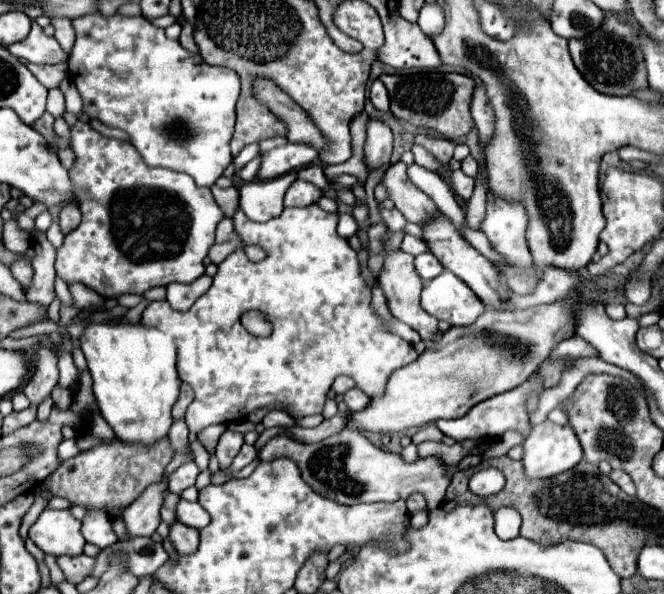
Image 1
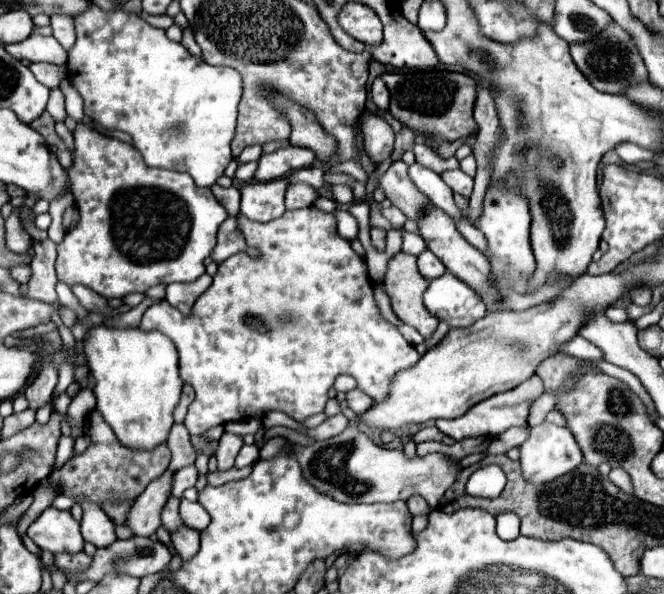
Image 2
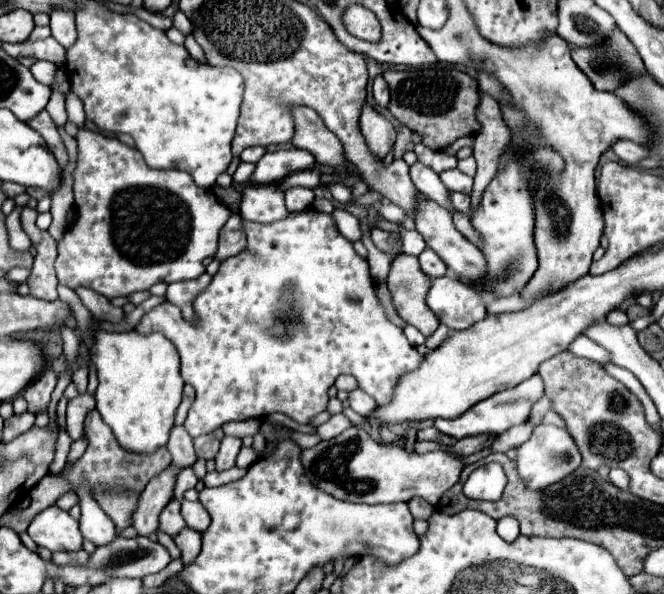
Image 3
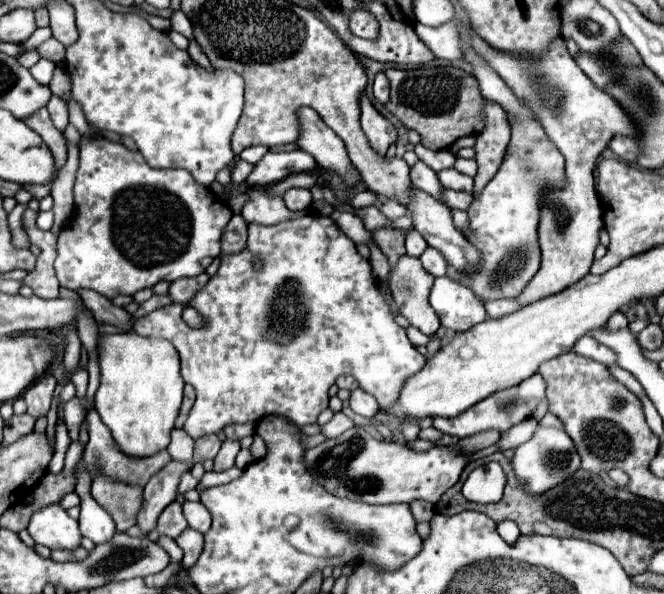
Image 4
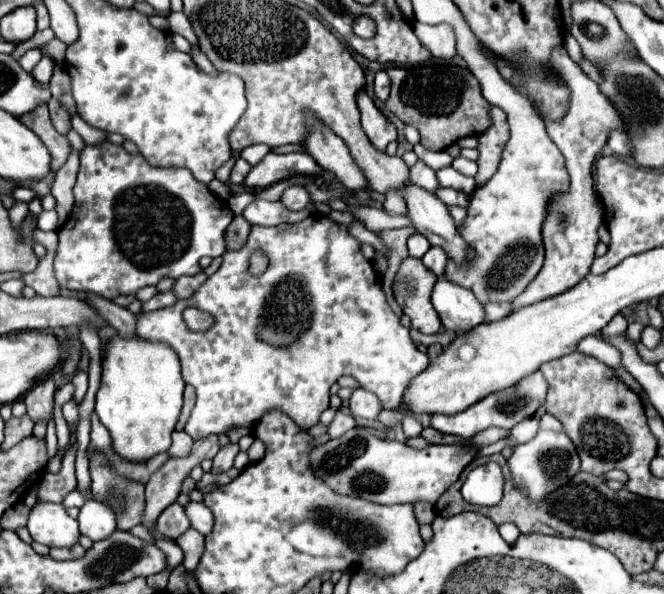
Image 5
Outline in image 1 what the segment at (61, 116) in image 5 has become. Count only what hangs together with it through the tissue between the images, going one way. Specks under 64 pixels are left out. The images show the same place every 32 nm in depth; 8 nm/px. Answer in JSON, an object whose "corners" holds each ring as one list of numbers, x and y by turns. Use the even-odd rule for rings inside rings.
{"corners":[[52,88,48,90,48,104,46,104,46,110,58,118,64,114,64,94,60,88]]}

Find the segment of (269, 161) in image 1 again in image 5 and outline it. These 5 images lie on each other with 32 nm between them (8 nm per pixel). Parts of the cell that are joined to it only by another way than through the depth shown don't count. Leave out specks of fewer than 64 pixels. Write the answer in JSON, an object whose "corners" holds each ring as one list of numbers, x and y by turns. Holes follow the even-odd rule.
{"corners":[[268,152,268,156,264,156,264,160,256,164,252,172,246,176,246,186,250,190,262,190,296,174,318,176,322,174,322,168,308,152,290,152,290,154]]}

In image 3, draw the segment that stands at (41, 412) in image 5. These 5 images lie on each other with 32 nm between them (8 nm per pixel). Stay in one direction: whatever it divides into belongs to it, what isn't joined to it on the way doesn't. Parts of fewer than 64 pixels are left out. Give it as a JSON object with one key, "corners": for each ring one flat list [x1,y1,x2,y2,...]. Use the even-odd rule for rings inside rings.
{"corners":[[46,364,44,370,42,370,42,374,40,374,40,378,38,378,34,384,26,386,24,398,26,398,26,402,28,402,28,410,30,410,30,412,36,414,36,412,48,408,48,404,50,404,50,394,52,394,52,390,54,390,54,386,56,386,56,380,58,380,56,372]]}

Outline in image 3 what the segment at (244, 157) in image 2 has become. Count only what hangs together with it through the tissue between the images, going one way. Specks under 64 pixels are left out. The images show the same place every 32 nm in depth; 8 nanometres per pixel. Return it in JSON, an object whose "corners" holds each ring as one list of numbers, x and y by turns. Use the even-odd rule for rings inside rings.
{"corners":[[250,146,250,148,246,148,242,154,240,154,240,160,242,162,258,162,262,156,264,156,264,148,262,146]]}

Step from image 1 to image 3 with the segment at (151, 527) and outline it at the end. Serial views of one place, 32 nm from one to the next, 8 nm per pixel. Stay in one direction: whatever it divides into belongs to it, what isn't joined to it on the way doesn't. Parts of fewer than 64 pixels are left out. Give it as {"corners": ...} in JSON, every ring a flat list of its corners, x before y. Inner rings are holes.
{"corners":[[168,466,164,472,160,472,160,476,156,476,156,480,150,480,148,488,144,488,144,492,140,494,138,506,132,512,132,528,136,528,140,536,150,536,152,532,156,532,160,524,160,512,164,504,168,504,168,500,174,496,174,482,178,472,180,468]]}

